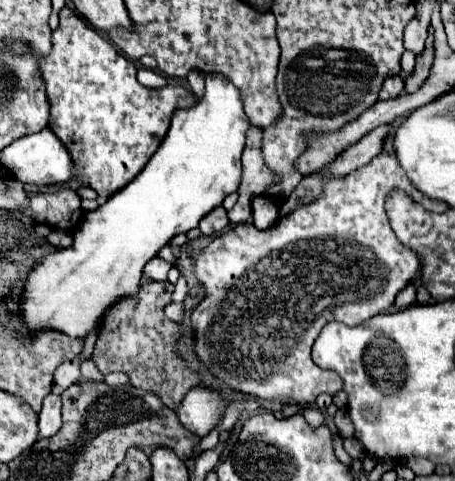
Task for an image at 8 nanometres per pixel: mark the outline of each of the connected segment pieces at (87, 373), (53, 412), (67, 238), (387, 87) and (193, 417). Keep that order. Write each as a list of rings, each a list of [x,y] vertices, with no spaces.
[[[83,361],[83,365],[81,365],[81,375],[83,375],[85,379],[89,379],[89,381],[97,381],[97,383],[103,383],[103,381],[105,381],[105,377],[97,371],[97,367],[95,367],[93,361]]]
[[[51,393],[43,399],[39,411],[39,437],[51,437],[61,429],[61,397]]]
[[[51,231],[47,237],[47,243],[51,243],[53,247],[59,247],[59,249],[63,249],[63,247],[69,247],[71,243],[73,243],[73,237],[69,235],[69,233],[65,233],[65,231]]]
[[[395,75],[395,77],[389,77],[389,79],[383,83],[381,91],[379,91],[379,99],[381,99],[381,101],[395,99],[401,91],[403,91],[403,79],[397,77],[397,75]]]
[[[197,385],[183,397],[179,407],[175,407],[175,413],[185,429],[197,437],[205,437],[221,423],[225,407],[227,403],[217,391]]]

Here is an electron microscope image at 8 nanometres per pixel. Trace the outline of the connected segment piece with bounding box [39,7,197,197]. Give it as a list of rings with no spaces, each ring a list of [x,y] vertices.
[[[63,7],[59,11],[59,27],[53,31],[51,39],[51,53],[39,59],[41,77],[45,81],[45,91],[51,105],[49,129],[63,141],[73,159],[73,177],[81,179],[83,185],[89,185],[101,197],[111,197],[127,183],[131,183],[147,165],[165,133],[169,131],[173,111],[193,107],[197,103],[197,97],[181,85],[165,85],[161,89],[143,87],[135,77],[137,71],[133,61],[125,59],[109,41],[105,41],[69,7]]]

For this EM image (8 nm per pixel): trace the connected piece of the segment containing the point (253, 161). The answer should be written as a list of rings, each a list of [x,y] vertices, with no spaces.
[[[249,127],[247,145],[241,156],[242,178],[237,189],[239,199],[237,199],[235,207],[227,213],[231,223],[243,223],[245,219],[249,219],[251,201],[257,195],[263,195],[267,187],[271,187],[279,181],[279,177],[273,175],[273,171],[263,161],[261,141],[263,141],[263,131],[257,127]]]

